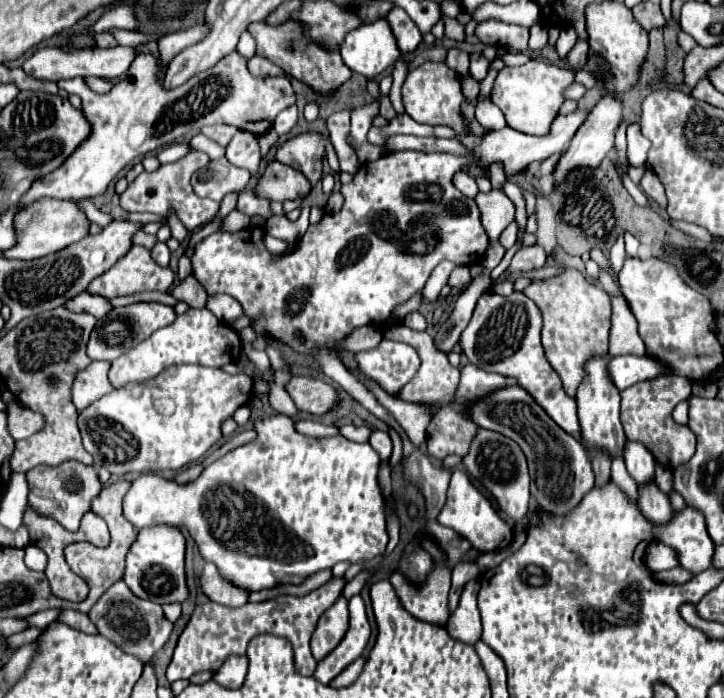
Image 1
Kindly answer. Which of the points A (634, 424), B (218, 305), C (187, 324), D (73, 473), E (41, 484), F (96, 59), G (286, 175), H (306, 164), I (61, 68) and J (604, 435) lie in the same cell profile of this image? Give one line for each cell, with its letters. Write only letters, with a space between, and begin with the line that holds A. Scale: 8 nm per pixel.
A
B
C
D E
F I
G
H
J

